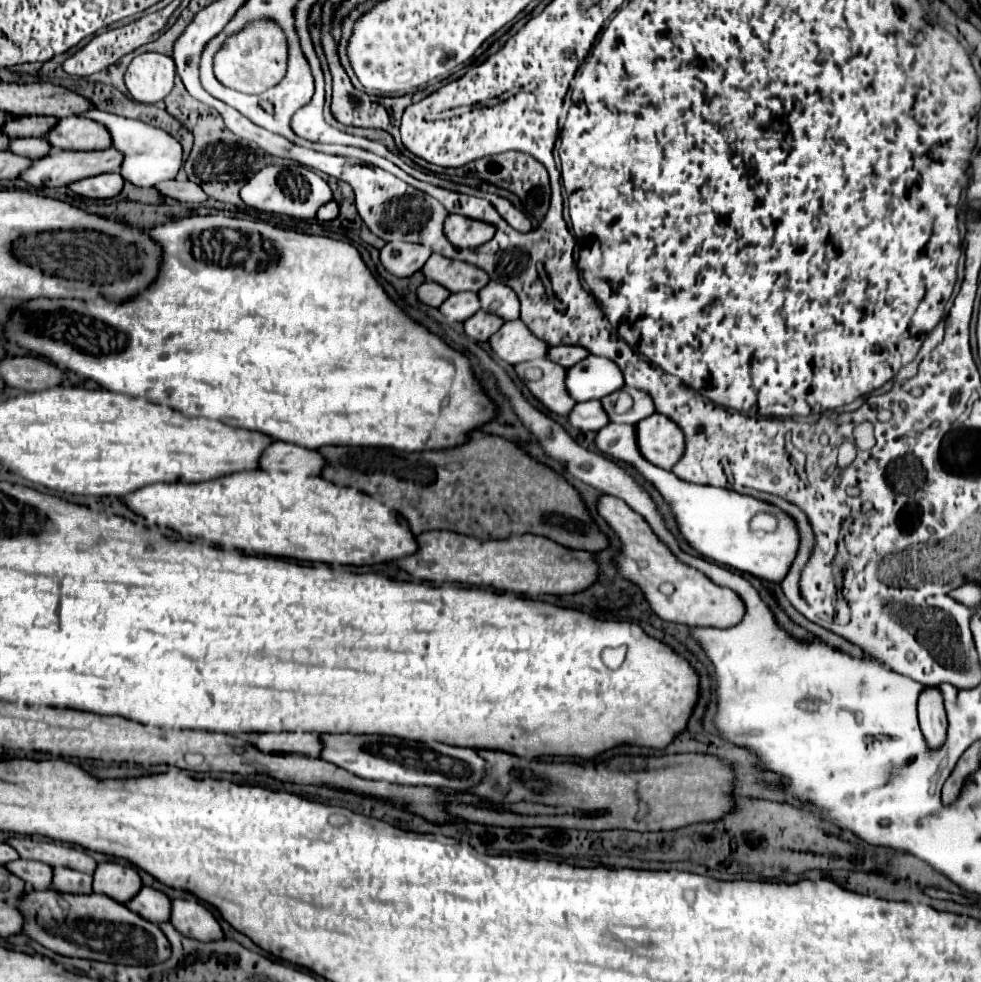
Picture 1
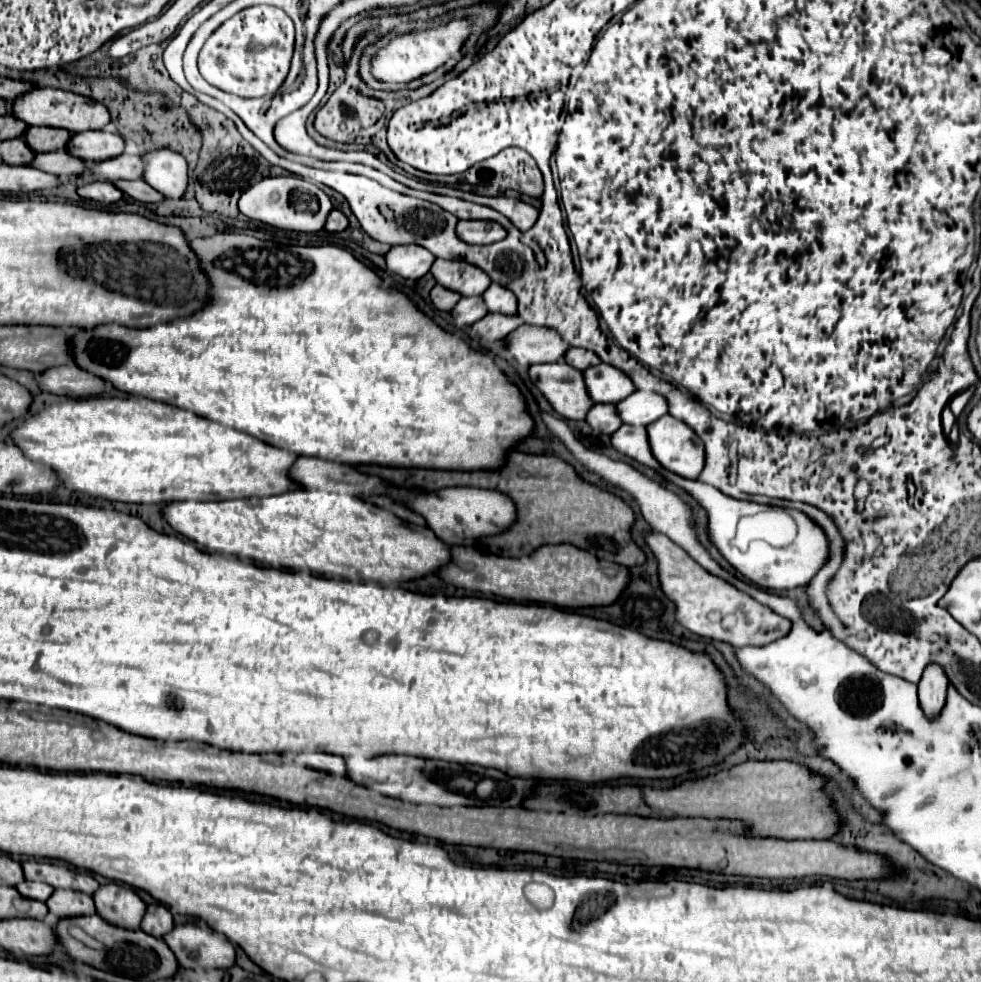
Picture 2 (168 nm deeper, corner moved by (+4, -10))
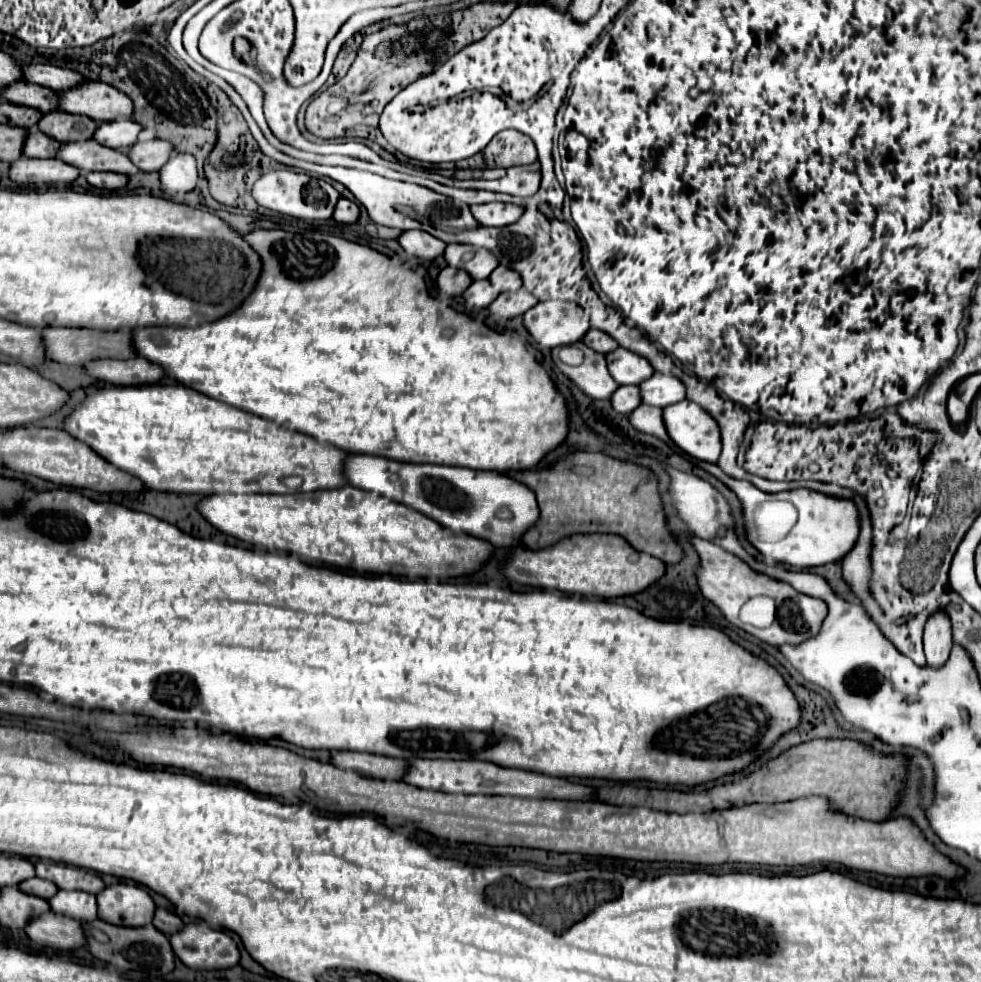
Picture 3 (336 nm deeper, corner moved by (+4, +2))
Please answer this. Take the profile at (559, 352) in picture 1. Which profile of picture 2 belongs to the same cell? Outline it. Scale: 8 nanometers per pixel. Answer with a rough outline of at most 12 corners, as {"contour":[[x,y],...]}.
{"contour":[[570,347],[564,359],[584,371],[600,363],[596,353]]}

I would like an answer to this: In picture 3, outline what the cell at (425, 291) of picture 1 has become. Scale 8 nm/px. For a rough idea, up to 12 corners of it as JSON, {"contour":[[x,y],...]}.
{"contour":[[444,267],[436,279],[442,293],[462,295],[472,283],[462,269]]}

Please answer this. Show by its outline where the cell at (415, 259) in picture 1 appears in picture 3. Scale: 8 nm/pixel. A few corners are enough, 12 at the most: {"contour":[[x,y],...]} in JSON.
{"contour":[[404,231],[398,243],[408,255],[436,259],[446,243],[426,231]]}

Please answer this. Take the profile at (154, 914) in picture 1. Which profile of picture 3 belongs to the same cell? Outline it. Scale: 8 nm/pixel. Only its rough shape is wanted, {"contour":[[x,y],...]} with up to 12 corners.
{"contour":[[156,909],[152,923],[170,935],[182,927],[182,919],[170,911]]}

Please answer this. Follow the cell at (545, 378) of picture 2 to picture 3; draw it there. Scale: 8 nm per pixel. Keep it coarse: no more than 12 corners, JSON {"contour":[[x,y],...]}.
{"contour":[[584,343],[578,367],[554,361],[586,397],[608,399],[618,385],[604,355]]}

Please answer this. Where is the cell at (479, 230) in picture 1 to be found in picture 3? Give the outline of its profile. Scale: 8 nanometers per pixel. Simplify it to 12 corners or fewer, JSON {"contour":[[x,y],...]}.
{"contour":[[508,203],[470,207],[484,227],[502,227],[520,219],[522,209]]}

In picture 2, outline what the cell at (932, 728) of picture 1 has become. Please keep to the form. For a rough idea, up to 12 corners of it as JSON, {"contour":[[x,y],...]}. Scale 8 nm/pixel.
{"contour":[[938,663],[926,667],[918,699],[928,717],[944,707],[946,673]]}

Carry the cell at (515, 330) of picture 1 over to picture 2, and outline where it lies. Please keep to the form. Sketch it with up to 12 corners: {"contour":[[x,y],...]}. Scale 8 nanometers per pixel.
{"contour":[[522,325],[506,337],[516,363],[554,363],[566,355],[552,327]]}

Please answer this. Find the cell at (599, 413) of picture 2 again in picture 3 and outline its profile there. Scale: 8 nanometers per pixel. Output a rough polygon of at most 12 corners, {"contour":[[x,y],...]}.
{"contour":[[636,385],[618,387],[610,405],[618,413],[630,413],[640,405]]}

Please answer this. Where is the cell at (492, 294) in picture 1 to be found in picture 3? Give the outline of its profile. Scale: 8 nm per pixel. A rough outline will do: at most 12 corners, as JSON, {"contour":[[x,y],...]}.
{"contour":[[498,265],[490,283],[498,291],[518,291],[522,279],[516,271]]}

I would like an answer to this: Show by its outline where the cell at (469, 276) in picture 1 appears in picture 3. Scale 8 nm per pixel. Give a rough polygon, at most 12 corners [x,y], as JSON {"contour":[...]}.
{"contour":[[448,245],[444,259],[472,279],[486,279],[496,257],[470,245]]}

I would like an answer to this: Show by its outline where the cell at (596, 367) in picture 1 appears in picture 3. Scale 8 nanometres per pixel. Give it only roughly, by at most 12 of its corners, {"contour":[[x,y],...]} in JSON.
{"contour":[[622,347],[606,363],[618,385],[638,385],[654,373],[650,363]]}

